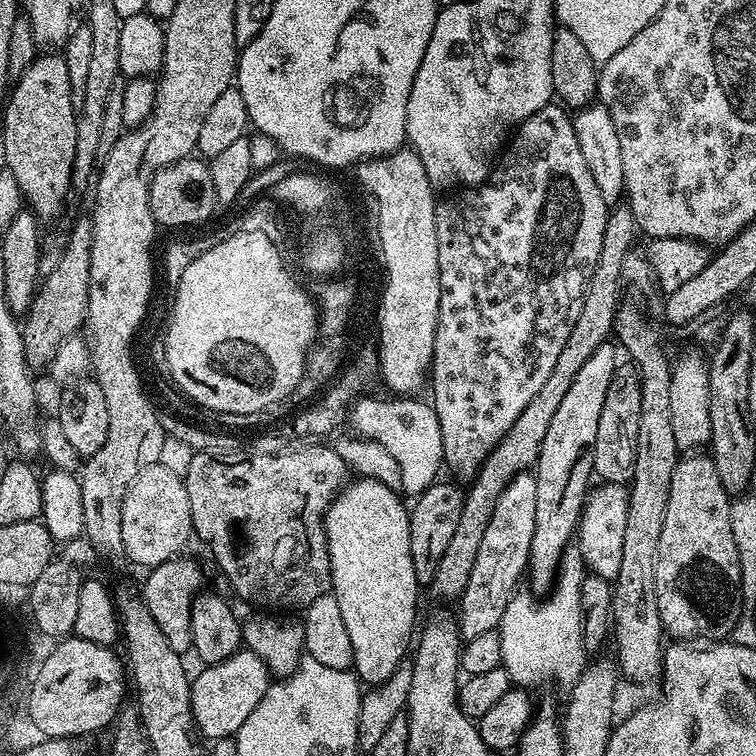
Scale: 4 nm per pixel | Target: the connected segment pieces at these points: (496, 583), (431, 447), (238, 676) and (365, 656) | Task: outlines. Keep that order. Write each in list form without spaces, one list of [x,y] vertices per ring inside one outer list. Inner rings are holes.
[[[531,471],[520,472],[502,490],[494,512],[490,514],[490,526],[482,546],[478,546],[478,558],[474,558],[474,570],[466,582],[466,590],[458,601],[458,627],[464,640],[478,634],[495,632],[499,629],[500,619],[517,591],[516,583],[522,580],[528,567],[530,542],[534,538],[534,490],[536,477]]]
[[[364,398],[357,399],[355,403],[351,405],[350,408],[350,422],[352,418],[352,428],[351,430],[357,437],[364,437],[368,440],[377,440],[378,442],[384,444],[386,449],[394,456],[396,462],[398,462],[398,466],[401,467],[401,470],[406,474],[406,484],[410,489],[413,488],[413,493],[419,494],[424,491],[424,489],[429,488],[431,484],[437,483],[438,477],[436,476],[440,472],[440,468],[442,469],[442,465],[444,464],[444,447],[442,446],[442,426],[438,426],[438,418],[436,417],[436,411],[432,409],[431,403],[425,402],[424,404],[420,400],[420,398],[388,398],[392,400],[364,400]]]
[[[241,650],[221,664],[209,664],[199,669],[201,672],[191,677],[192,716],[196,719],[199,735],[205,741],[215,742],[235,737],[236,731],[250,718],[254,706],[262,702],[270,683],[268,667],[258,658],[258,654]]]
[[[356,478],[345,483],[337,492],[324,516],[324,534],[332,571],[330,592],[336,597],[338,610],[342,610],[346,634],[350,634],[352,668],[355,675],[368,686],[386,682],[386,678],[390,678],[390,674],[394,674],[394,670],[405,661],[410,652],[414,629],[417,627],[416,599],[422,588],[414,574],[414,562],[410,558],[409,509],[400,501],[400,497],[399,491],[384,486],[378,480]]]

